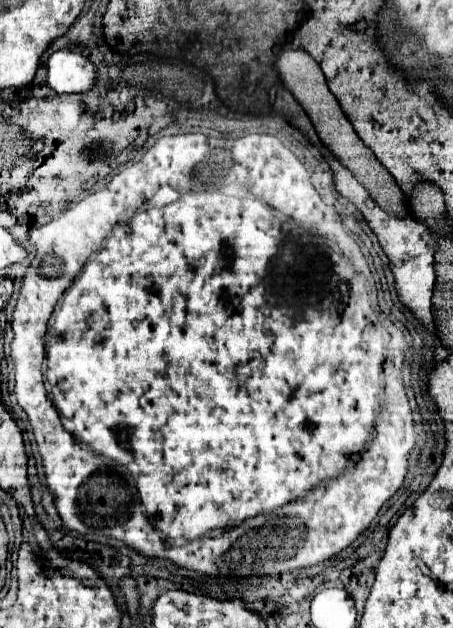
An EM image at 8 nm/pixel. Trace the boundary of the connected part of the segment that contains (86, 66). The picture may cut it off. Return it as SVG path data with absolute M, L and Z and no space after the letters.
M58 50L48 60L46 84L58 94L88 92L96 84L98 74L92 60L72 50Z

